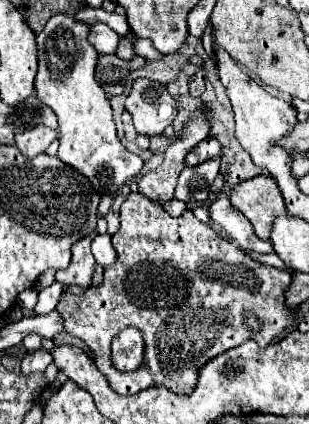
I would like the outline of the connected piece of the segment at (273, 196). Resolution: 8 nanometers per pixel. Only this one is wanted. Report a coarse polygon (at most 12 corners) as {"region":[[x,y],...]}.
{"region":[[268,175],[234,185],[232,205],[270,239],[274,217],[288,213]]}

